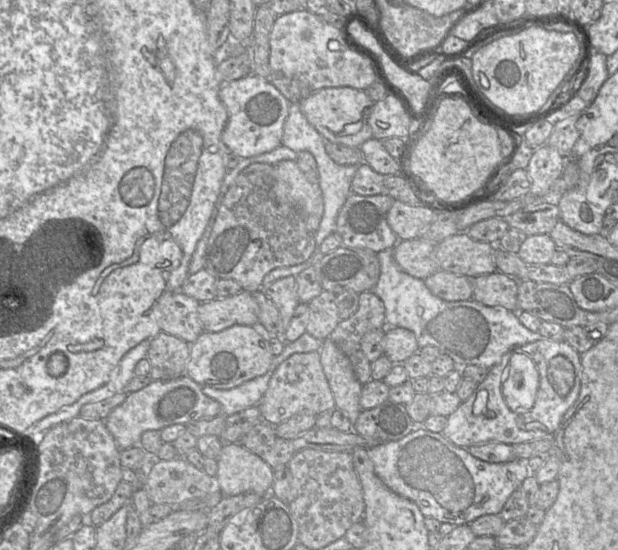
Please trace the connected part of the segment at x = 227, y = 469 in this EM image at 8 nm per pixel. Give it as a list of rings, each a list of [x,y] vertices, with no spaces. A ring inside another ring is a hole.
[[[223,443],[218,464],[217,486],[223,496],[247,492],[259,495],[270,493],[273,484],[273,469],[259,456],[240,444]]]

